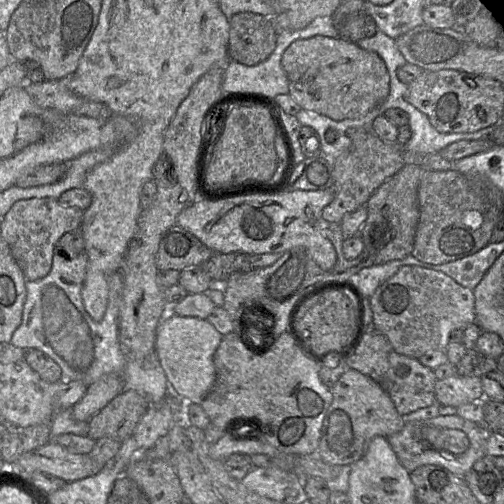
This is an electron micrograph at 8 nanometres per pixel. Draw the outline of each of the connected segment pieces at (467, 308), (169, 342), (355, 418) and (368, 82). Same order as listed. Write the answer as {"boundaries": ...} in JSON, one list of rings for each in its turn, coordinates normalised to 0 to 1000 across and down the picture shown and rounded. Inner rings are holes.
{"boundaries":[[[[831,528],[796,530],[746,573],[732,597],[744,653],[768,671],[790,702],[825,712],[855,696],[883,696],[901,655],[923,653],[944,639],[938,575],[915,567],[877,540]]],[[[349,623],[321,633],[310,653],[308,698],[341,780],[371,800],[399,802],[429,754],[425,700],[440,671],[442,665],[411,633]]],[[[688,730],[655,772],[661,796],[641,833],[627,899],[641,917],[667,925],[696,923],[722,903],[742,867],[768,867],[802,847],[800,827],[772,784],[734,748]]],[[[623,71],[583,81],[562,105],[558,129],[573,161],[573,188],[603,218],[665,240],[724,230],[774,185],[774,149],[762,119],[677,73]]]]}

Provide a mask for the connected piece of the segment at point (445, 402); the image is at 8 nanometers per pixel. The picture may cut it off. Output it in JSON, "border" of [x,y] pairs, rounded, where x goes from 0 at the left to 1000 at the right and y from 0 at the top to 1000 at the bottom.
{"border":[[[901,744],[863,760],[865,798],[875,806],[913,808],[958,792],[954,748]]]}

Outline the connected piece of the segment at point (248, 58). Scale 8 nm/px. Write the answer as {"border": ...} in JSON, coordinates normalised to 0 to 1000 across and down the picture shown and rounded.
{"border":[[[498,24],[470,26],[454,40],[454,117],[488,131],[528,119],[548,93],[550,60],[540,36]]]}

